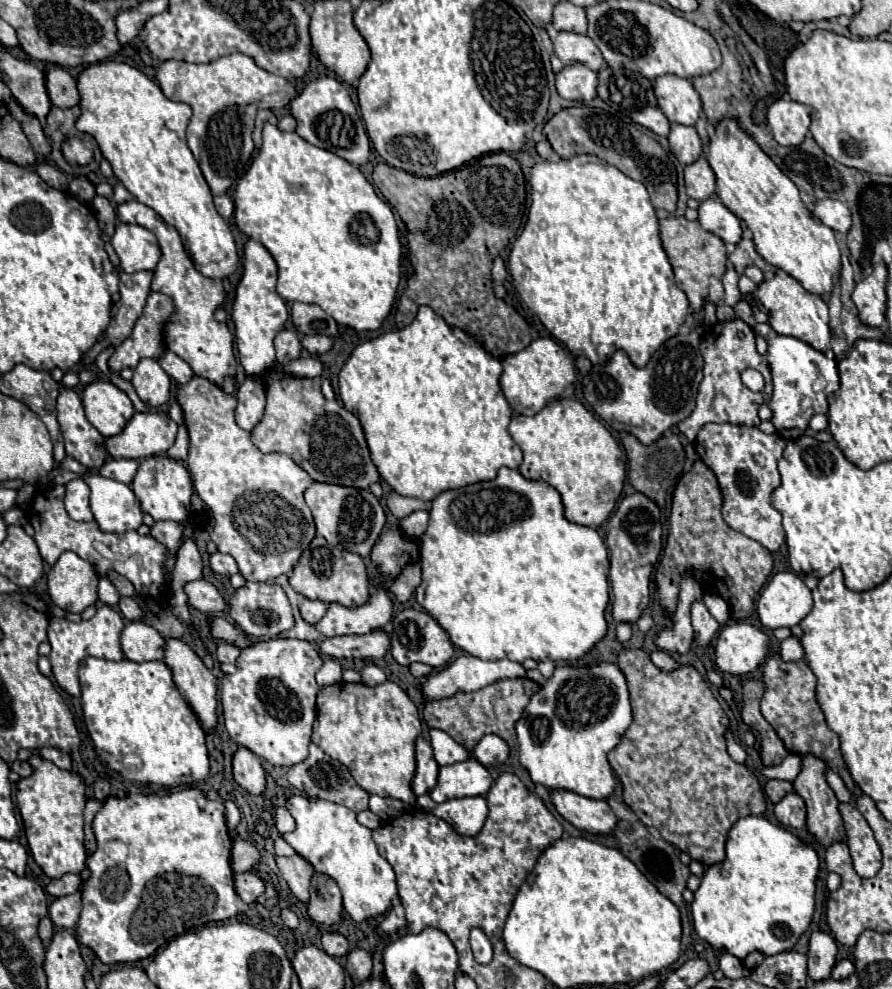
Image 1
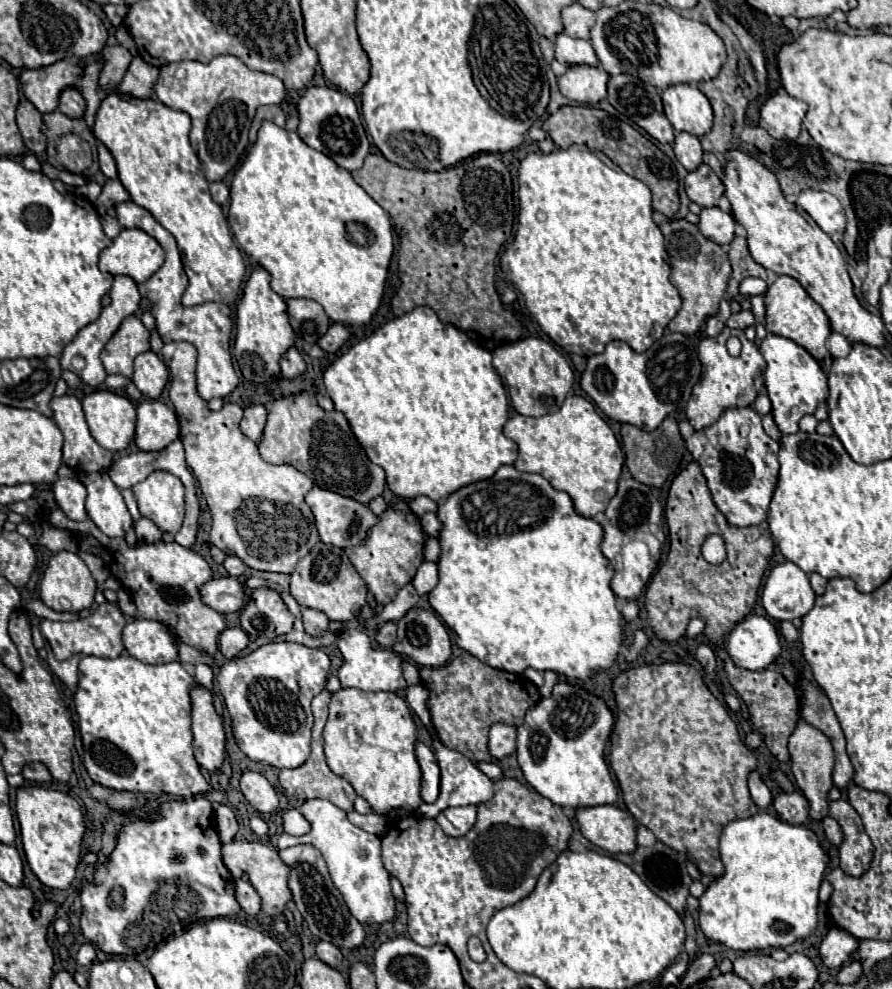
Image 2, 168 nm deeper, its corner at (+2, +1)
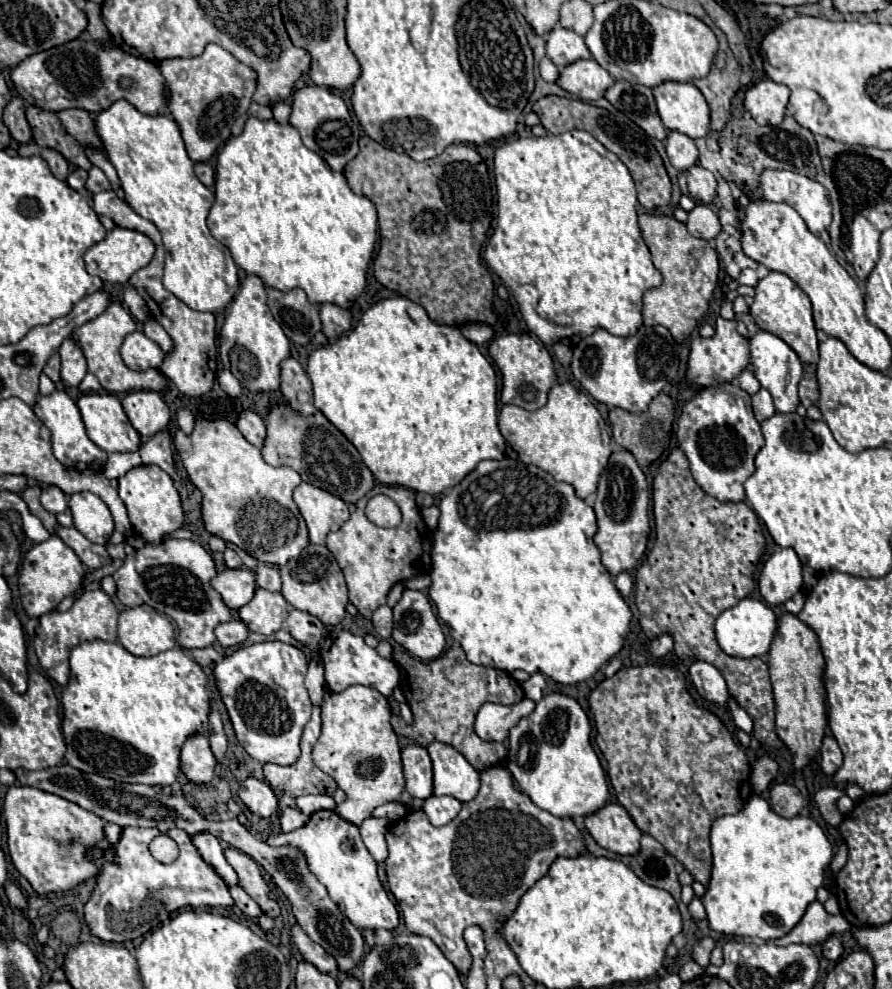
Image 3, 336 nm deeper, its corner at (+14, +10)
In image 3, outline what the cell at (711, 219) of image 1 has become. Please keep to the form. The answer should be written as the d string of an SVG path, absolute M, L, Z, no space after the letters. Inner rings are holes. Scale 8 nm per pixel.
M696 204L694 210L688 212L686 226L688 226L688 232L692 236L704 238L704 240L712 240L720 232L718 214L708 204Z

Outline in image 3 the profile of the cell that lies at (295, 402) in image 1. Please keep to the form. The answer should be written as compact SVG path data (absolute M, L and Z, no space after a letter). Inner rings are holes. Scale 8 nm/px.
M278 404L264 416L264 424L266 440L262 446L262 458L270 466L290 466L304 482L342 498L346 504L356 504L368 490L374 488L374 476L354 444L350 444L322 412L302 416L298 410L290 408L290 404Z

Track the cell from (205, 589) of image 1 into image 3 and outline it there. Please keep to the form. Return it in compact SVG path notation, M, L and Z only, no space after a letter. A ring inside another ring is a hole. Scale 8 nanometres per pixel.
M236 568L236 570L222 570L214 576L212 588L222 596L224 604L232 610L238 610L240 606L248 604L254 596L256 584L254 584L254 572L248 568Z

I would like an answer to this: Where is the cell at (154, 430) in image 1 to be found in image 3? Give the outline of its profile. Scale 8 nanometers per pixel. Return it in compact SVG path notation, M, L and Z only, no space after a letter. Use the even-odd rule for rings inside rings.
M128 392L122 406L130 424L142 438L162 432L170 422L170 408L158 392Z

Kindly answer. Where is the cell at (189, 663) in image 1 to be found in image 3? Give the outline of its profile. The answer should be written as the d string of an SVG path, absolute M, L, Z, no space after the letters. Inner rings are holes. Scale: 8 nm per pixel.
M200 732L188 736L188 740L182 746L182 758L180 758L180 770L188 776L188 780L196 784L208 784L214 776L214 766L216 758L212 754L208 736Z

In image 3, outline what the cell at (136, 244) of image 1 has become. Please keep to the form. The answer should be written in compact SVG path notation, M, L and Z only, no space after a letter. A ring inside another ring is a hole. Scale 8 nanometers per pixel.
M112 228L106 238L98 244L94 244L86 254L84 254L84 262L86 262L86 270L92 276L102 278L104 282L120 282L126 284L130 280L130 276L134 272L138 272L140 268L144 268L154 256L154 242L136 230L128 230L128 228Z

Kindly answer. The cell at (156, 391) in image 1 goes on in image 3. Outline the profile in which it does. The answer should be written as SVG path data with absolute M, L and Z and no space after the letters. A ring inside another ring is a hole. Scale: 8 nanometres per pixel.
M132 332L126 336L122 348L120 348L122 360L130 370L148 370L148 368L158 368L164 360L162 350L158 348L156 342L148 340L142 332Z

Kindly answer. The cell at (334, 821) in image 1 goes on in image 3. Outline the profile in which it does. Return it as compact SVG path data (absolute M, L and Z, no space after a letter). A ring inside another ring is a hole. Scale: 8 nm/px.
M318 810L310 816L310 820L294 832L276 834L268 838L270 846L296 846L306 854L308 868L314 876L328 888L330 898L338 904L338 908L348 916L348 920L356 928L396 928L398 926L398 910L390 902L384 886L380 884L376 862L366 850L362 836L356 824L342 820L332 810Z

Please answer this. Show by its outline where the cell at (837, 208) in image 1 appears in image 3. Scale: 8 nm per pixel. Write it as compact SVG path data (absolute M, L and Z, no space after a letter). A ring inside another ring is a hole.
M766 170L762 172L760 176L760 188L762 188L762 196L766 200L772 200L772 202L786 202L790 204L792 208L796 208L796 212L804 218L806 226L810 228L810 232L814 234L820 234L822 230L826 230L832 222L832 208L830 208L830 200L828 200L828 192L826 188L816 182L816 180L810 180L802 174L796 174L796 172L786 172L786 170Z

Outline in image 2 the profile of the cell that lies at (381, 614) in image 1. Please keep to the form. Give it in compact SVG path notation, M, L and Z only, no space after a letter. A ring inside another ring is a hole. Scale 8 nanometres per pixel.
M346 629L340 635L338 649L344 657L344 663L338 669L338 679L340 679L342 687L356 687L356 689L362 689L362 691L392 691L392 693L404 691L408 687L404 677L402 677L398 657L390 649L374 647L370 637L364 631Z

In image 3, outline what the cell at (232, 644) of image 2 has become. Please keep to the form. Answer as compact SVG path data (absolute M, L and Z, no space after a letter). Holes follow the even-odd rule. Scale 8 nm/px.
M232 620L232 622L224 622L218 624L216 632L216 640L220 642L220 646L236 646L242 644L248 638L248 628L242 620Z

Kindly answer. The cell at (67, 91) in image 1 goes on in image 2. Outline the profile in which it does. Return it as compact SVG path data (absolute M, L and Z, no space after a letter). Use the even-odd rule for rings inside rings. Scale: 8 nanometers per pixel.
M66 89L62 95L60 95L60 105L58 109L70 117L70 119L80 119L84 117L84 111L86 111L86 101L84 97L80 95L78 89Z

